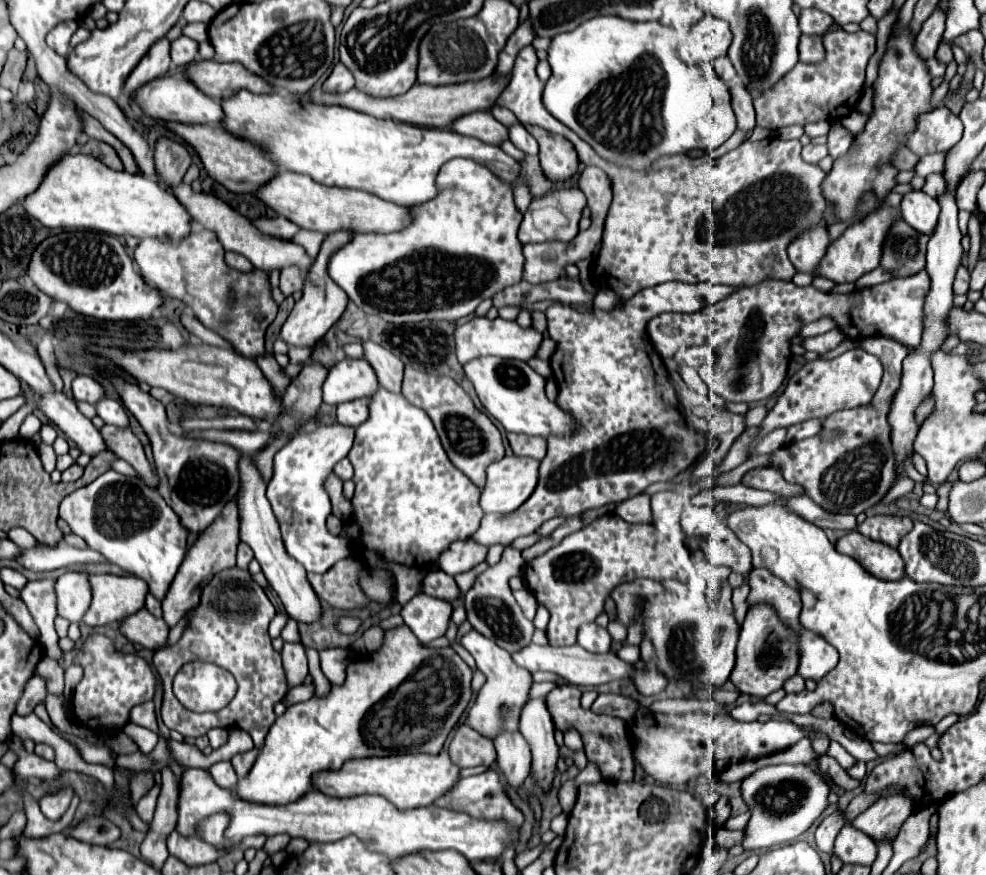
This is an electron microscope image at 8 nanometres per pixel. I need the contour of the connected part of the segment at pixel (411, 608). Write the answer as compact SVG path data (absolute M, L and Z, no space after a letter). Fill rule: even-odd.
M417 594L413 596L401 610L405 624L413 630L413 634L423 642L429 644L435 638L441 638L449 626L453 606L439 598Z

